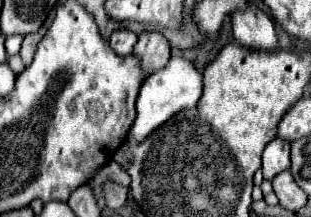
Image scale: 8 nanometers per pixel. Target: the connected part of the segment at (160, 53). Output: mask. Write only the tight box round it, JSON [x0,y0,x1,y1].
[133,31,171,75]

